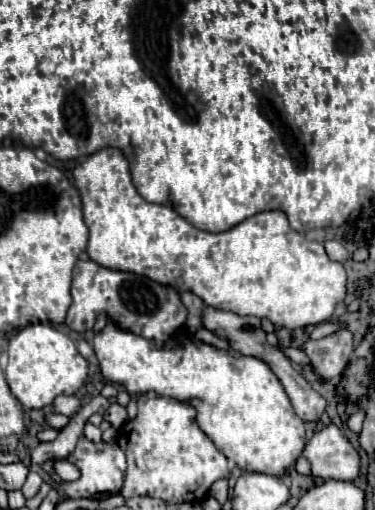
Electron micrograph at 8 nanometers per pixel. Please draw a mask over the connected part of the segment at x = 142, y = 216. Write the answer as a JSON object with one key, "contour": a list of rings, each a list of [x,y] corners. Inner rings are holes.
{"contour":[[[103,148],[91,154],[73,170],[73,180],[81,194],[83,220],[89,228],[87,254],[93,262],[99,262],[105,268],[147,276],[179,292],[193,292],[211,308],[231,310],[241,316],[269,318],[273,324],[283,324],[289,330],[329,320],[335,306],[345,296],[347,276],[343,264],[331,262],[323,244],[305,240],[299,232],[295,234],[281,210],[259,212],[219,234],[199,230],[179,216],[177,210],[143,200],[131,180],[129,160],[119,148]]]}

